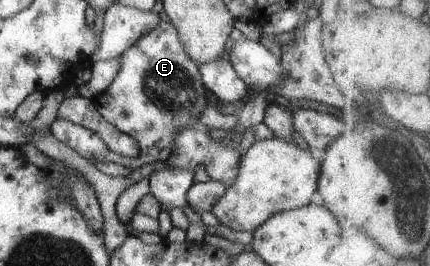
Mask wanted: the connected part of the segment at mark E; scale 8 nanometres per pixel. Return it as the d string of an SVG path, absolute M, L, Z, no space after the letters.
M162 16L160 24L156 28L134 41L124 52L118 55L117 59L119 60L120 68L111 85L101 95L94 97L92 100L96 110L105 121L121 130L121 133L137 141L139 153L133 157L125 157L115 153L107 147L103 138L97 133L61 118L56 118L53 121L50 132L55 136L54 139L63 141L65 145L75 149L79 155L87 158L91 163L93 160L105 160L106 162L115 162L120 166L135 170L142 165L147 165L147 163L166 161L172 154L174 137L178 134L178 131L184 128L191 120L199 118L205 108L206 100L208 99L206 97L207 89L199 75L198 65L185 51L175 26L164 16Z

